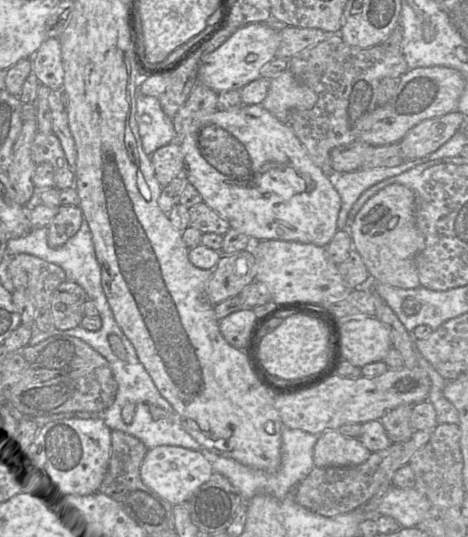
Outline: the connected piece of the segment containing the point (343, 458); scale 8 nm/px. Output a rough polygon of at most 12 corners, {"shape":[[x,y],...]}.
{"shape":[[322,433],[315,467],[356,466],[371,455],[358,438]]}

